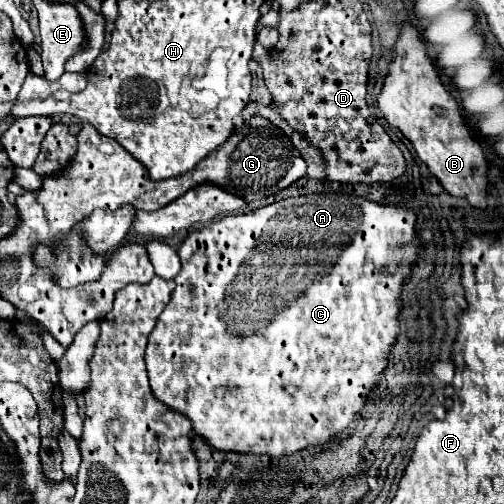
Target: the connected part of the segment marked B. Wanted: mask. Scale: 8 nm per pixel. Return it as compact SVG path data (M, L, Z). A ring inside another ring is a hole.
M411 23L403 25L403 31L395 43L395 59L389 65L389 75L385 77L385 85L379 95L379 111L385 115L385 119L391 125L395 125L411 141L419 159L429 167L431 175L437 177L437 181L443 185L443 189L447 193L465 197L477 209L487 209L487 185L489 185L487 169L489 169L489 165L485 161L485 155L483 155L479 143L471 137L457 101L451 97L451 93L441 83L435 63L427 57L425 43L423 43L419 31Z

